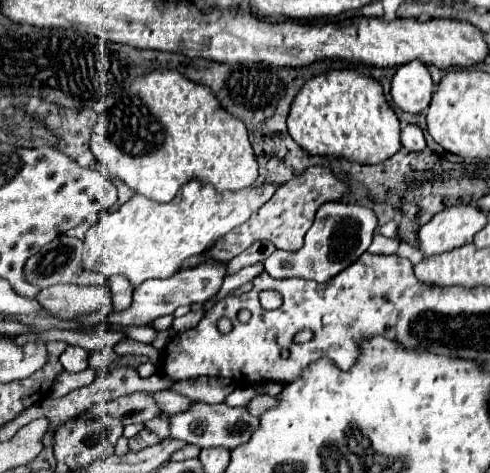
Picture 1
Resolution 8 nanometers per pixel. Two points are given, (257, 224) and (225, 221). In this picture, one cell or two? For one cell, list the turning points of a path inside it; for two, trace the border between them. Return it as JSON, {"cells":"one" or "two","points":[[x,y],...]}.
{"cells":"two","points":[[203,254],[206,254],[217,243],[217,240],[220,240],[225,234],[244,224],[265,202],[268,202],[273,197],[276,190]]}

